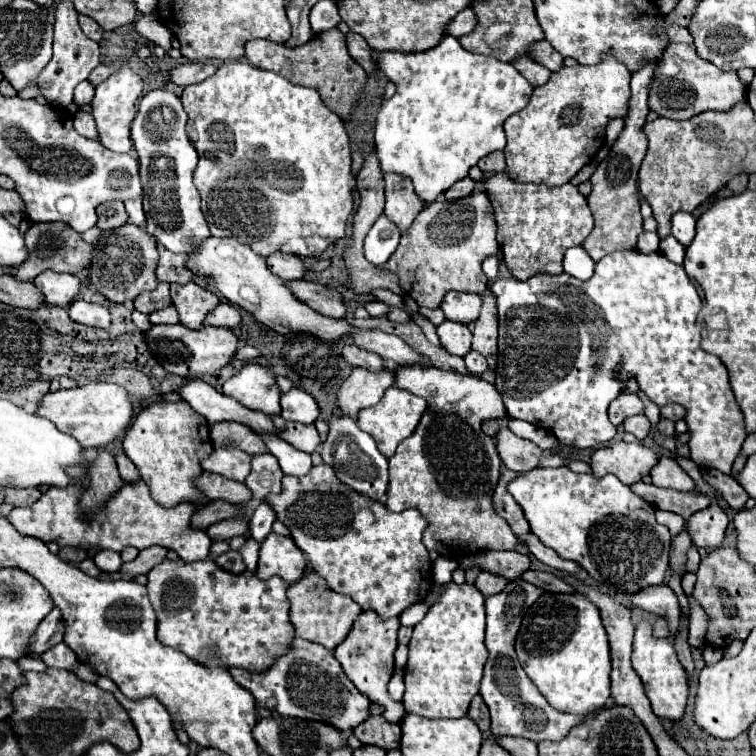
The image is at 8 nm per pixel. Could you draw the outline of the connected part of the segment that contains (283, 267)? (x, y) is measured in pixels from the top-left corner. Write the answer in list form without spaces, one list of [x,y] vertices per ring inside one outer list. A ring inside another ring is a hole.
[[[274,253],[266,257],[270,271],[282,277],[284,281],[300,281],[306,275],[306,267],[300,257],[296,255],[286,255],[286,253]]]

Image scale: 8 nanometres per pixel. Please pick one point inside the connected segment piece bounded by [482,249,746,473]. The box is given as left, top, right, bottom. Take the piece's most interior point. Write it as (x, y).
(567, 347)

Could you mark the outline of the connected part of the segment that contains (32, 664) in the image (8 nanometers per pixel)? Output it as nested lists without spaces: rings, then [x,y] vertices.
[[[30,655],[20,657],[20,659],[18,659],[18,665],[22,665],[24,671],[38,671],[38,673],[48,671],[48,665],[46,665],[42,659],[36,659],[36,657],[30,657]]]

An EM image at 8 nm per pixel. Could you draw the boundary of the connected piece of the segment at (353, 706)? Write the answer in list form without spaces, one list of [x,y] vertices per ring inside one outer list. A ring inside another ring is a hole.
[[[300,637],[294,639],[288,655],[276,659],[276,663],[266,673],[230,669],[230,675],[240,687],[254,695],[258,707],[272,709],[274,699],[274,709],[282,717],[320,721],[332,725],[338,731],[354,731],[370,717],[372,701],[354,687],[354,683],[342,671],[340,663],[334,659],[332,651],[326,651],[326,647]]]

